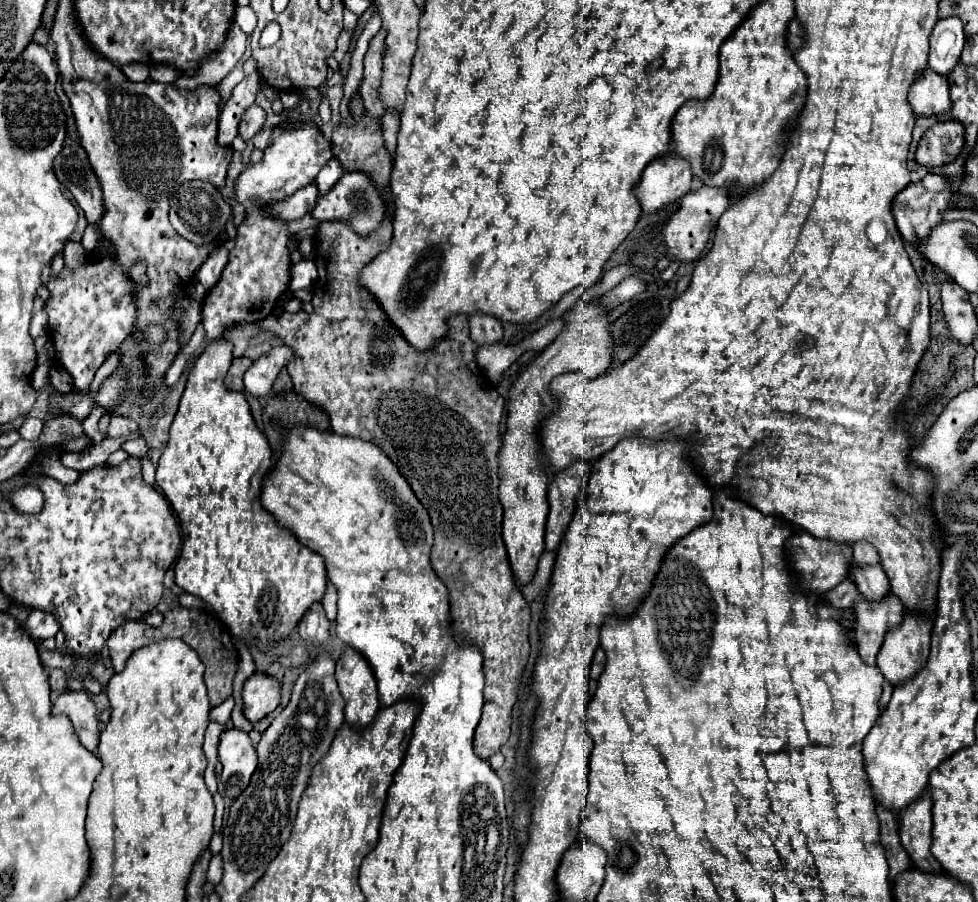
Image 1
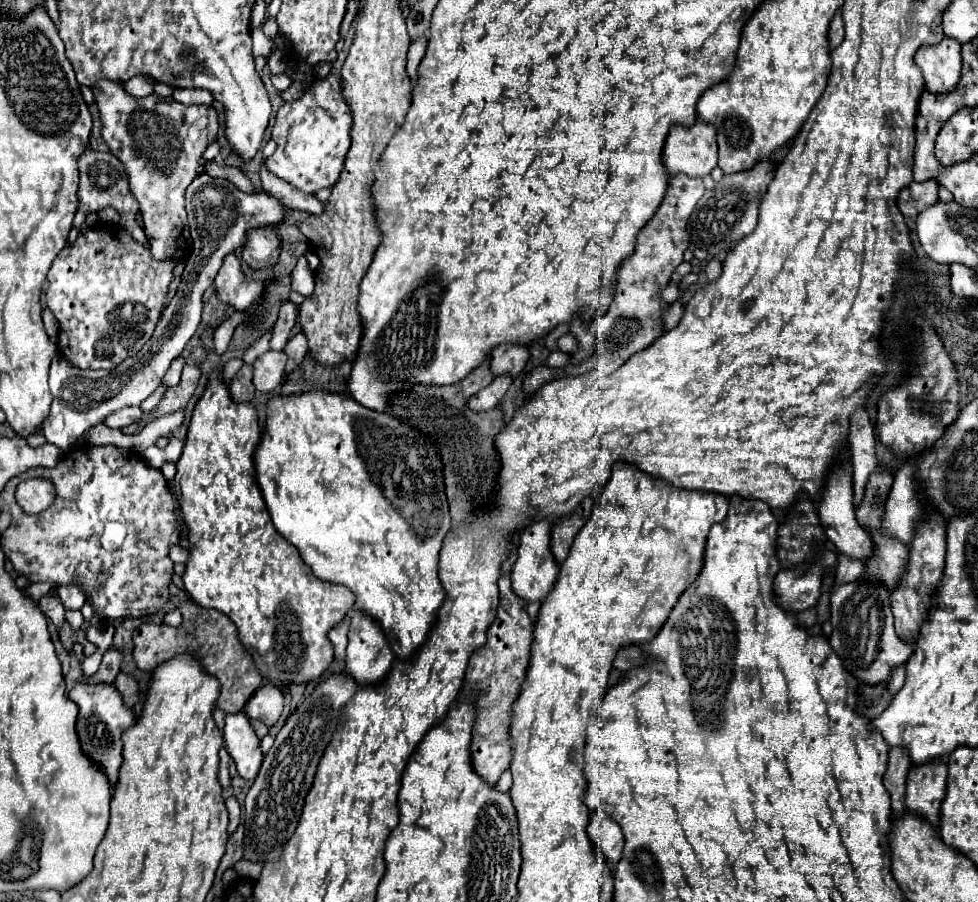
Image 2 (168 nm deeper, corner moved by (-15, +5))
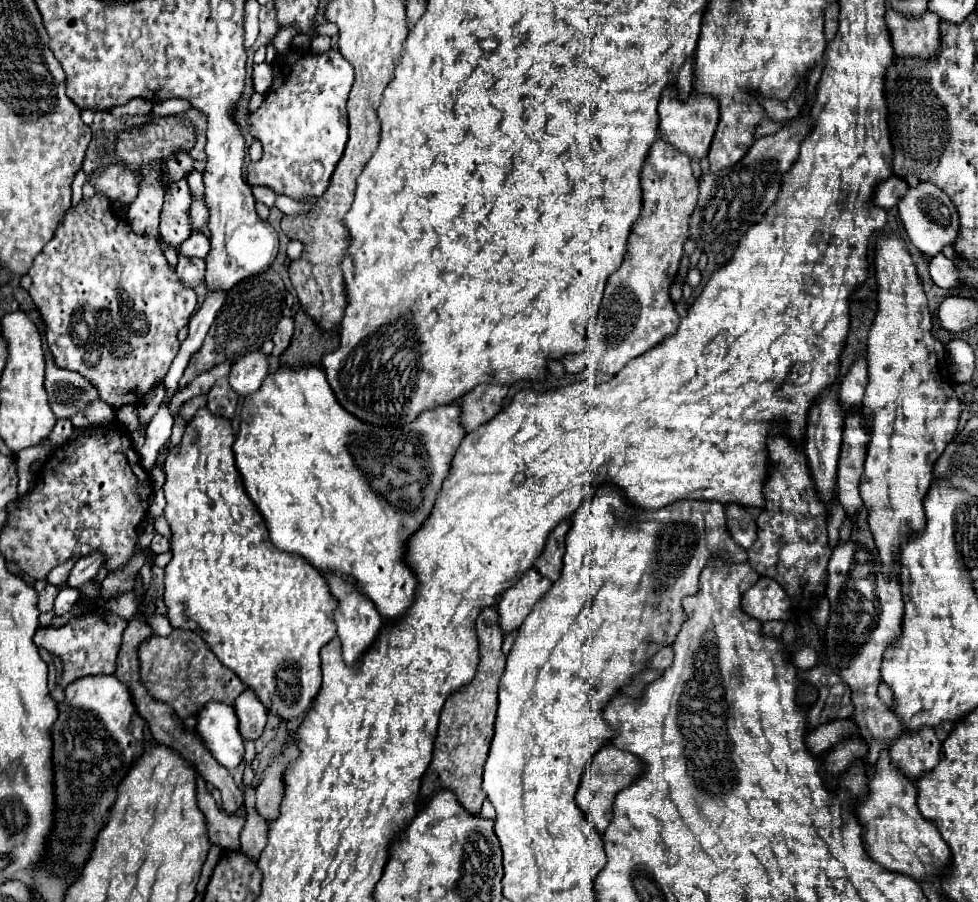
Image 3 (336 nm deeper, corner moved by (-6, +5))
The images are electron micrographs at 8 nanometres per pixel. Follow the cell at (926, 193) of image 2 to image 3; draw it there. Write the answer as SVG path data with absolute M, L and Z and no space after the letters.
M890 176L886 182L882 182L882 186L878 186L878 190L874 192L874 204L880 206L880 208L894 208L902 198L904 194L910 190L908 182L904 178L898 178L898 176Z

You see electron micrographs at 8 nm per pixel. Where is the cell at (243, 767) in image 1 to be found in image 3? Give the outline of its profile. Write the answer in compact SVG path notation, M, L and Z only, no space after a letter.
M210 702L210 706L198 714L196 730L214 758L228 770L244 760L244 738L240 736L238 718L232 706Z

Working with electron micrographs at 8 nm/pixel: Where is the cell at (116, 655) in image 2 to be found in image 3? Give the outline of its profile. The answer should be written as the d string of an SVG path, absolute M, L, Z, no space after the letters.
M92 608L86 614L70 620L62 628L38 628L34 634L36 646L44 646L48 652L58 654L64 662L64 676L60 678L60 686L64 688L68 682L74 682L84 676L96 674L114 674L116 670L116 656L122 644L122 632L126 628L126 620L102 612L100 608Z

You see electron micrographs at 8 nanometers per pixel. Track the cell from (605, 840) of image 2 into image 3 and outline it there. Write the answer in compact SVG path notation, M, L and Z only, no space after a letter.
M610 744L600 748L598 754L588 764L576 800L578 800L578 806L592 818L592 822L600 834L604 834L604 830L608 828L608 824L612 820L612 800L614 800L616 792L630 786L630 782L640 772L642 772L642 764L638 762L638 758L634 758L634 754L618 750L616 746L610 746Z

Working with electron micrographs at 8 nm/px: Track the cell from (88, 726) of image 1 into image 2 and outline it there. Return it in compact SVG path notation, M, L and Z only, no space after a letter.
M77 684L71 692L69 698L79 706L79 716L77 716L77 736L81 742L83 754L87 754L89 760L93 760L109 778L111 786L117 784L119 768L123 762L123 742L121 734L135 724L135 714L129 706L125 706L123 696L113 684Z

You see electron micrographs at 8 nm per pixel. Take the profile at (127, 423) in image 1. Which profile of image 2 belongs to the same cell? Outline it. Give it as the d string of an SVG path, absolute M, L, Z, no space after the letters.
M125 406L123 410L117 410L115 414L109 414L103 424L109 426L109 428L125 428L133 422L137 422L141 418L141 408L139 406Z

